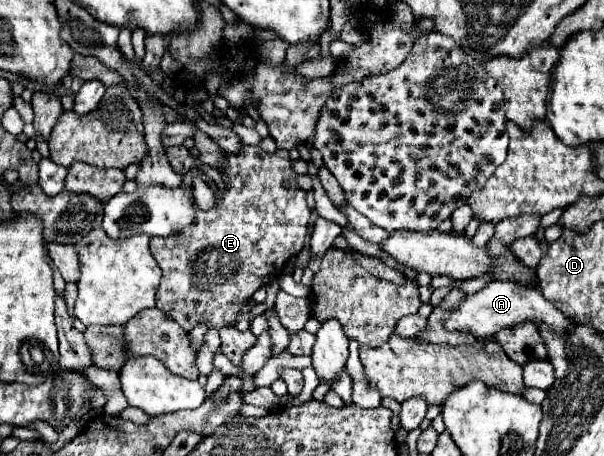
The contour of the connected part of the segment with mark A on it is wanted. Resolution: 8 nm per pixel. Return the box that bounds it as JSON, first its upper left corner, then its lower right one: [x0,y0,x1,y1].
[444,281,574,339]

